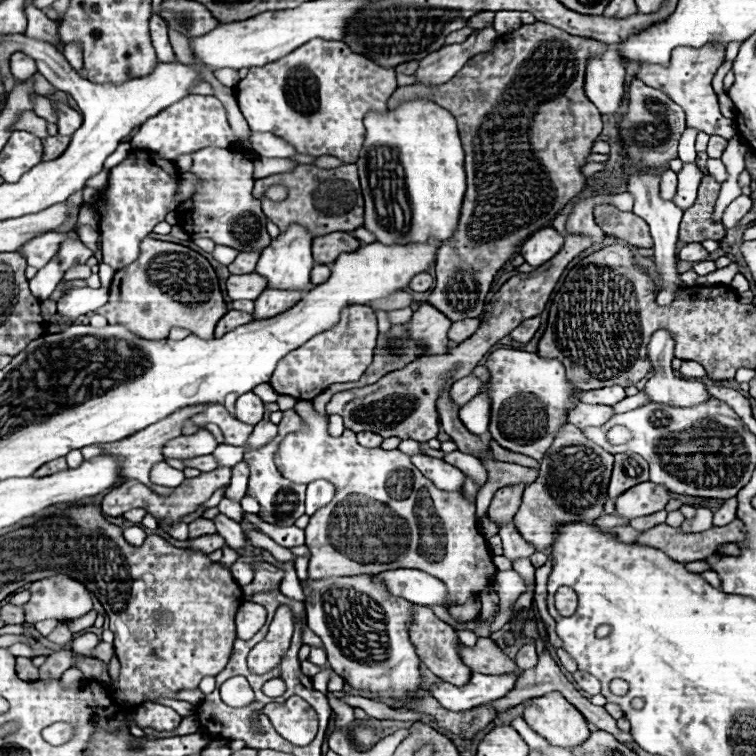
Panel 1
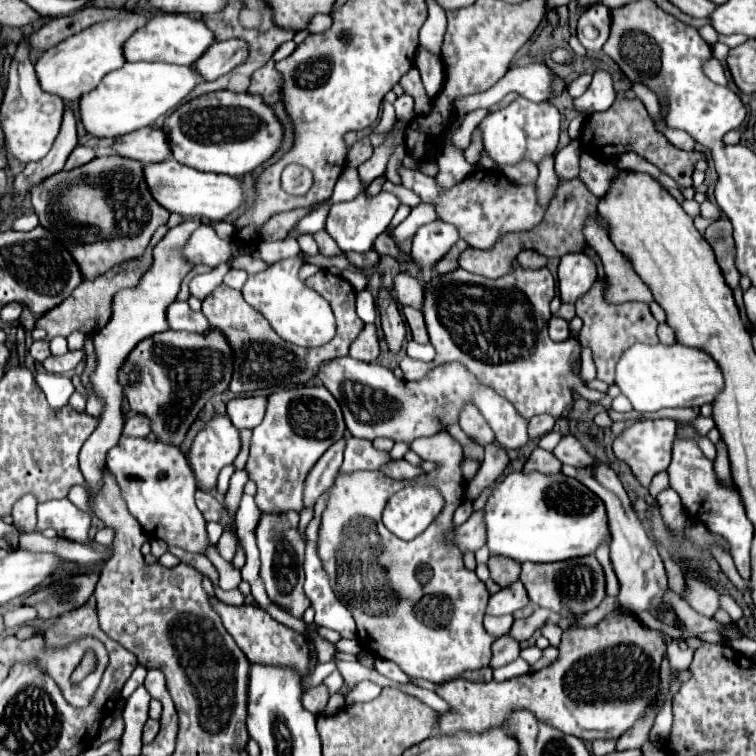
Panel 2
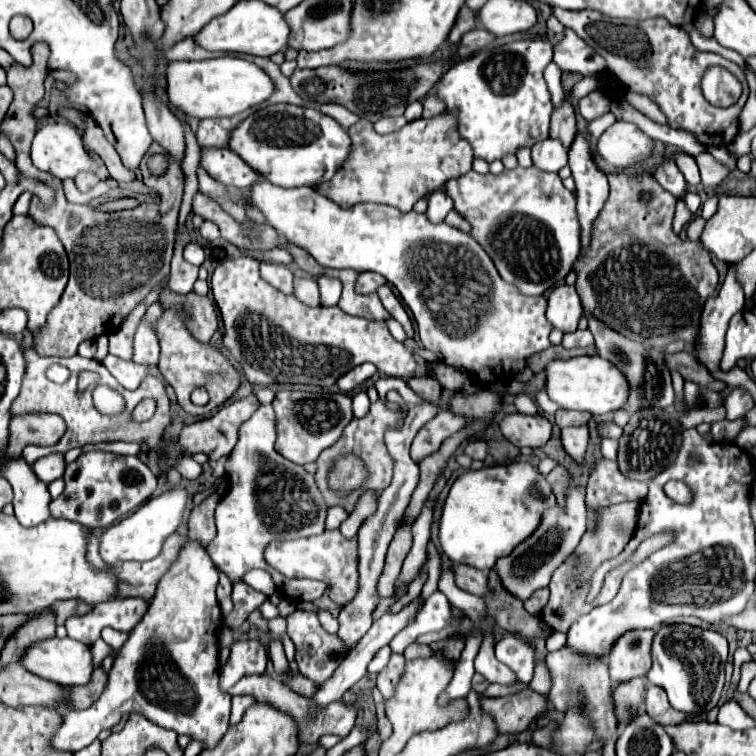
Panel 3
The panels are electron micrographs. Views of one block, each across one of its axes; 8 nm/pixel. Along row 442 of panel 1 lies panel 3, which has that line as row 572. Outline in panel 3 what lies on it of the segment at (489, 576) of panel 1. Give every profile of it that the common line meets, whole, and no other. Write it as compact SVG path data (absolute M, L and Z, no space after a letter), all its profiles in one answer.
M324 530L318 536L270 544L270 548L266 548L266 562L286 578L314 578L326 582L330 588L330 600L338 606L346 606L348 602L352 602L354 594L358 592L358 538L344 538L340 530Z

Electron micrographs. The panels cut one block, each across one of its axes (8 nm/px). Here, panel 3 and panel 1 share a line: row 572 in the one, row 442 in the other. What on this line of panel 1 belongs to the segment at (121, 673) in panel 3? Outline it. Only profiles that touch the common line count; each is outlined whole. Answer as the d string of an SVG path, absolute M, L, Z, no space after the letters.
M198 430L190 436L178 436L164 444L162 454L164 458L178 458L178 460L190 460L196 456L206 456L216 450L218 442L208 430Z

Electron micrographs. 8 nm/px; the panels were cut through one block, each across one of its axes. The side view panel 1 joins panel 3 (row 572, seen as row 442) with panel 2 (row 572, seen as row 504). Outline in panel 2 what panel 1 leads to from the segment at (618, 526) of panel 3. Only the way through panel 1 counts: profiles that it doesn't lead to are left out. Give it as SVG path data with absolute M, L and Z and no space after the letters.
M594 556L574 558L564 562L550 562L550 564L536 564L536 562L522 562L520 582L524 584L530 600L534 606L544 606L560 616L566 612L590 612L594 610L606 596L606 580L602 566Z

